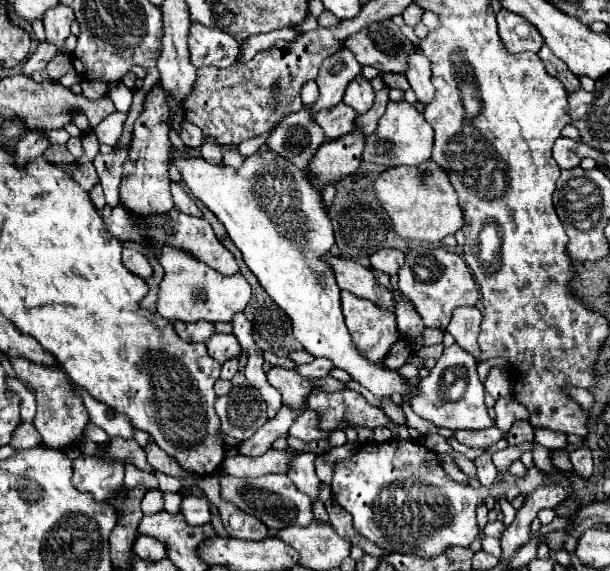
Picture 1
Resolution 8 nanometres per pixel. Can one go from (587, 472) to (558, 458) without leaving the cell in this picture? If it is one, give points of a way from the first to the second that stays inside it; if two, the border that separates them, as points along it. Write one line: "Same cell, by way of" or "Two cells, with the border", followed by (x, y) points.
Two cells, with the border (568, 452), (571, 464), (574, 468), (574, 472)

